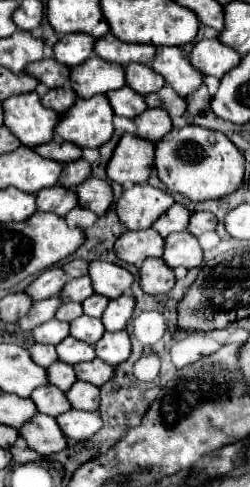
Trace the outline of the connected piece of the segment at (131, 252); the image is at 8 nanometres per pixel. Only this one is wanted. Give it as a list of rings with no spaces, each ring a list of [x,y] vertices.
[[[153,228],[137,232],[129,230],[119,236],[119,240],[113,246],[113,252],[121,262],[141,266],[147,258],[163,256],[163,238]]]

